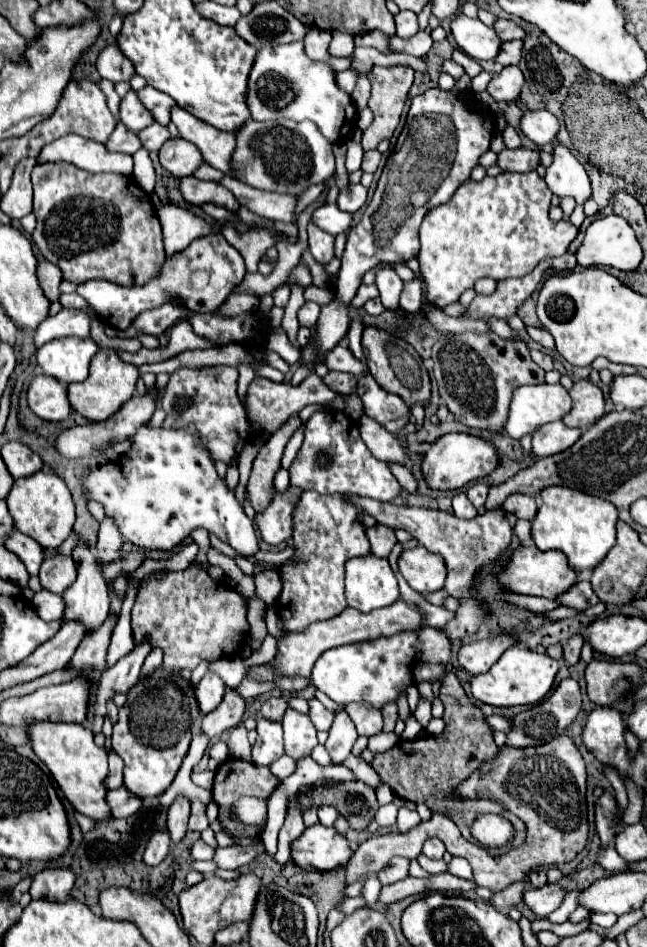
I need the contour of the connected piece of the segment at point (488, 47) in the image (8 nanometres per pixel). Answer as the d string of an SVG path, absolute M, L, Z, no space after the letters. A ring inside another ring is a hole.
M463 14L453 18L451 30L459 48L475 60L495 60L503 44L491 26L485 26L481 20L467 18Z

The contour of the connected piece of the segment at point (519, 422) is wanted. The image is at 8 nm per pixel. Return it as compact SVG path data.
M561 384L521 386L513 394L505 434L521 440L547 422L563 420L567 412L571 412L571 396Z

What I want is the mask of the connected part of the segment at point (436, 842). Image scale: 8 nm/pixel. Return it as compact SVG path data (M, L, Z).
M429 838L429 840L425 840L425 844L423 844L423 854L425 854L427 858L441 860L443 854L445 854L445 844L443 844L439 838Z

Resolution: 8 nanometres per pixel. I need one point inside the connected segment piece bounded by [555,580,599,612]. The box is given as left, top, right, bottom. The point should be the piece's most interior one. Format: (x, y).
(580, 596)

